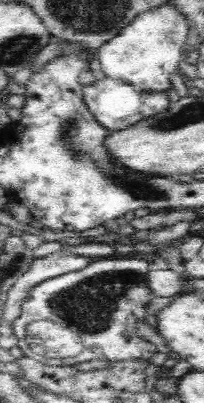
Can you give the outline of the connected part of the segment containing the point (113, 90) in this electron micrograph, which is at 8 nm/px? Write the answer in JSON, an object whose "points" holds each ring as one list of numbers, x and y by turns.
{"points":[[109,76,84,86,83,98,85,98,85,103,87,103,87,109,91,111,91,114,99,121,99,124,114,132,121,132,125,128,135,126,137,122,141,122,145,118,151,118,155,114,167,112,171,104,166,92,138,90,123,80,117,80]]}

